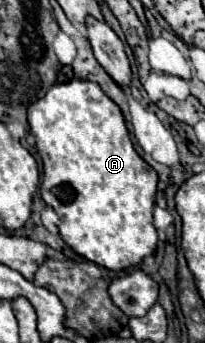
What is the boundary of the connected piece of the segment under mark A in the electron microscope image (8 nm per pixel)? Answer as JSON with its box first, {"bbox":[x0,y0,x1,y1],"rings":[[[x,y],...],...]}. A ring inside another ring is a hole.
{"bbox":[29,80,157,270],"rings":[[[71,80],[65,83],[58,83],[53,86],[41,100],[37,100],[31,108],[29,108],[29,130],[35,136],[35,144],[37,144],[37,154],[43,160],[43,182],[41,182],[41,196],[43,200],[57,212],[61,224],[59,224],[59,234],[65,240],[65,244],[69,248],[73,248],[77,254],[85,256],[87,260],[95,262],[97,266],[109,268],[109,270],[125,270],[129,266],[137,266],[145,256],[153,254],[157,248],[157,230],[153,226],[153,204],[155,204],[155,192],[157,192],[157,172],[137,154],[137,150],[133,148],[129,130],[125,126],[123,114],[119,110],[119,106],[115,106],[115,102],[111,102],[111,98],[107,98],[107,94],[101,90],[101,86],[97,82],[88,80]],[[53,188],[61,188],[61,194],[53,194]]]}

